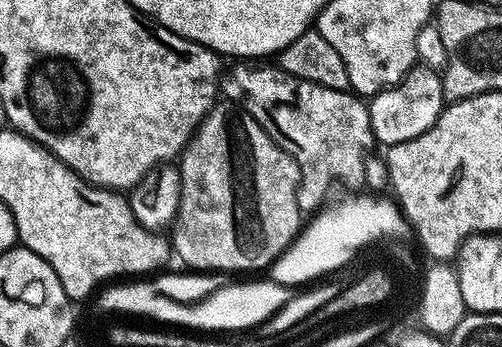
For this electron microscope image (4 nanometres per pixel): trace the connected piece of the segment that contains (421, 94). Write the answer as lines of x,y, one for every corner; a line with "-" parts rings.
417,66
412,68
398,81
389,86
385,92
379,92
367,101
370,114
370,126
375,143
381,146
410,142
434,126
440,113
446,107
444,82
441,73
435,68

